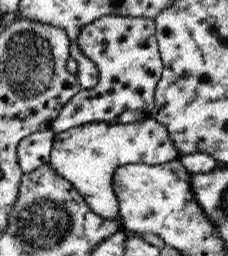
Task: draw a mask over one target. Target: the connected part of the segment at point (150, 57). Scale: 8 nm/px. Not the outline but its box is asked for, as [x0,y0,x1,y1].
[18,16,163,172]

